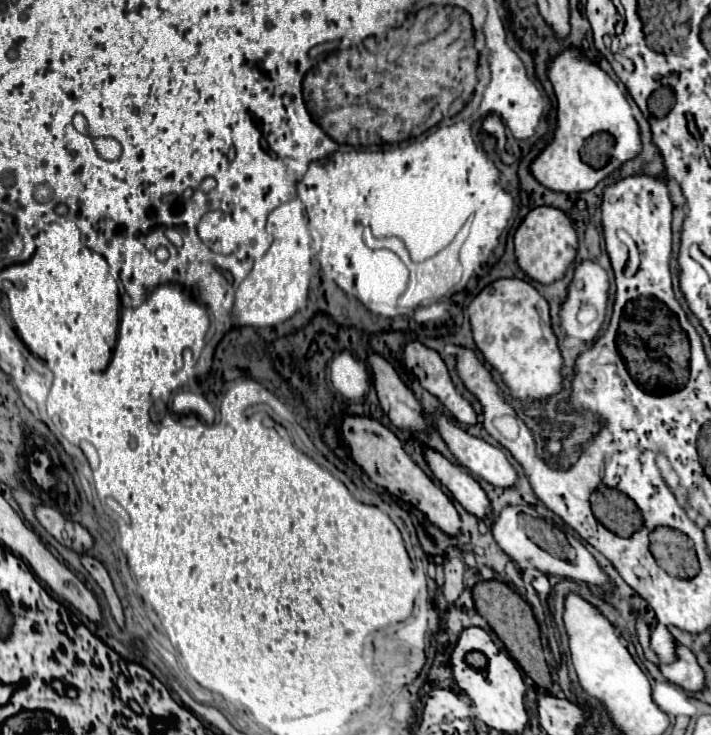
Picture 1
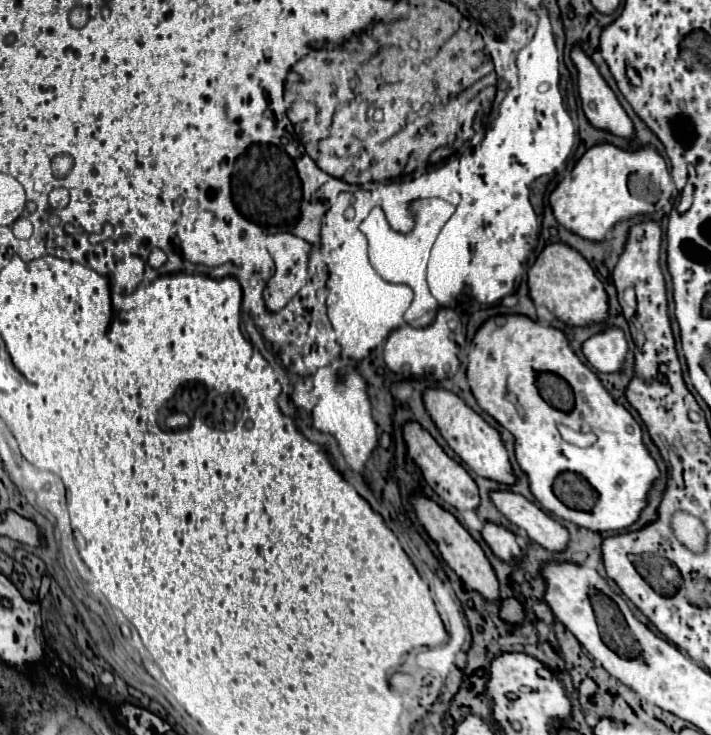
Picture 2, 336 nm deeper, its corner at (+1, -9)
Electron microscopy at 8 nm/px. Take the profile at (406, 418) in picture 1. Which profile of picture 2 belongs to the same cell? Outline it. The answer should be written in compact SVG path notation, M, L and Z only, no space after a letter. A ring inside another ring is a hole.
M406 422L402 428L402 436L404 442L408 446L408 454L410 458L416 462L416 466L420 468L424 480L430 484L430 488L450 506L454 506L456 510L474 510L480 502L478 496L478 488L476 482L472 480L472 476L464 470L462 464L458 464L456 460L452 460L442 448L440 444L432 438L432 434L428 430L424 430L418 422Z

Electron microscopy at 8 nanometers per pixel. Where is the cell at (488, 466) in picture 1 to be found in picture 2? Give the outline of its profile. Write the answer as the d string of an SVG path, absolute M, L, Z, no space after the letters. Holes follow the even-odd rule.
M492 490L490 500L512 524L524 528L536 544L552 552L566 548L568 530L528 498L512 490Z

